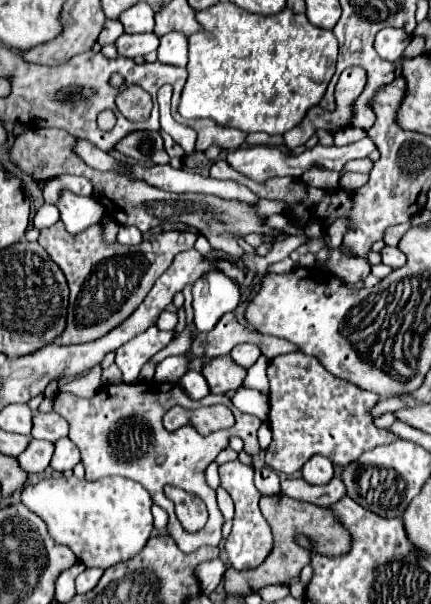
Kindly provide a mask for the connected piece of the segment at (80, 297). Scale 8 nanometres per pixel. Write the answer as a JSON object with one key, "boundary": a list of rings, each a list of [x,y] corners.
{"boundary":[[[58,220],[54,226],[40,230],[40,246],[62,268],[70,288],[70,312],[66,318],[66,332],[54,340],[54,344],[80,344],[92,342],[108,334],[120,322],[124,322],[146,298],[156,278],[168,270],[172,258],[194,246],[198,232],[192,230],[168,230],[152,234],[138,246],[106,244],[102,238],[102,224],[86,228],[78,236],[70,236],[64,224]]]}

